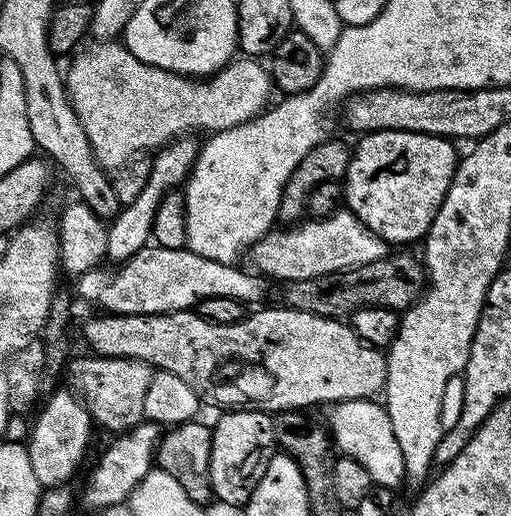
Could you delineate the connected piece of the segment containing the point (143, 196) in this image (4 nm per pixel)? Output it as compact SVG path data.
M182 136L168 142L160 150L152 155L153 167L148 167L145 175L145 187L143 192L129 206L122 206L117 211L116 218L108 223L107 232L107 258L113 264L125 262L135 252L139 252L143 247L150 245L153 236L153 221L155 220L155 208L172 190L178 189L188 179L189 173L193 171L193 165L197 162L199 153L199 142L196 137Z

